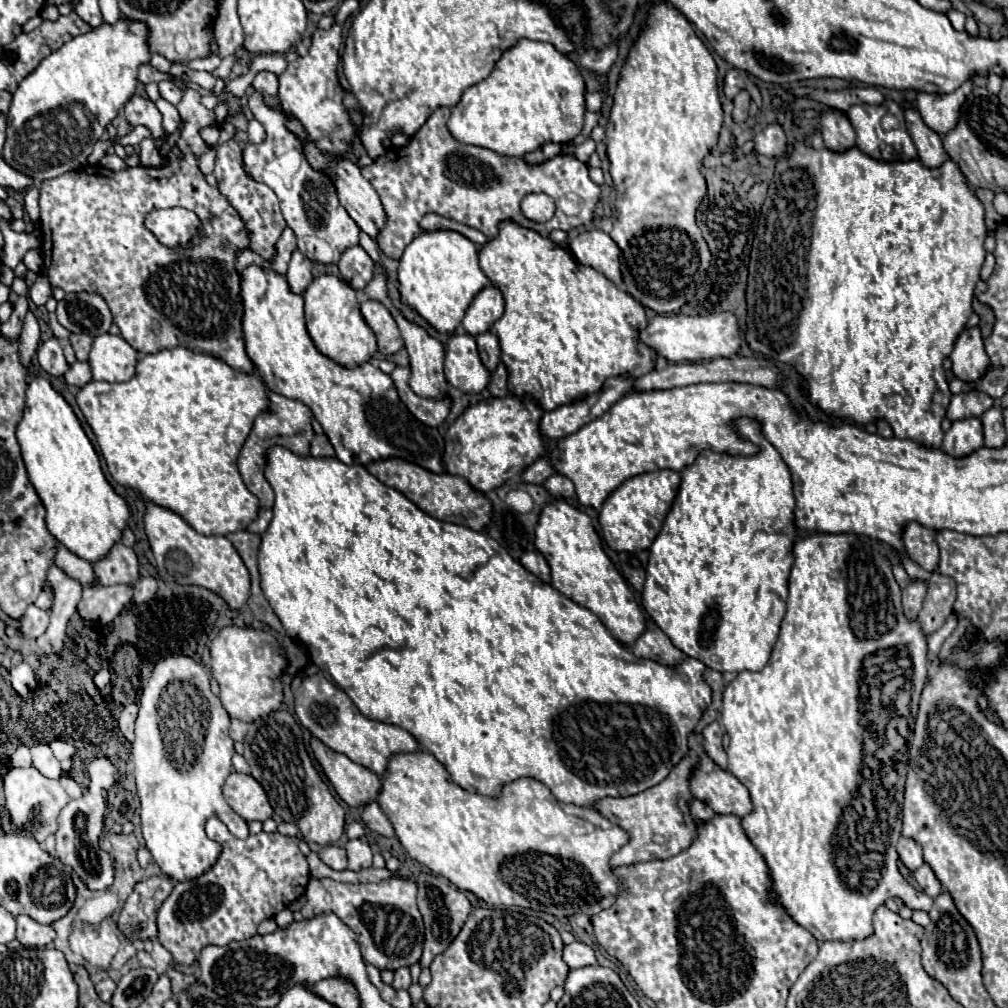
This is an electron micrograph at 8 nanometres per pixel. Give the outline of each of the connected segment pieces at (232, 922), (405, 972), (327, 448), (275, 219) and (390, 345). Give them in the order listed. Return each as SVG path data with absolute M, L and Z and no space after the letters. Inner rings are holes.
M216 816L206 822L206 834L222 844L222 854L218 862L204 876L190 882L174 884L172 894L158 910L158 940L164 948L170 950L178 964L192 964L200 956L200 950L206 946L226 946L234 940L248 940L256 936L258 924L266 918L274 918L296 898L300 898L310 880L308 862L298 848L298 838L282 836L278 832L260 832L256 836L240 840L232 836L230 830Z
M398 968L398 970L394 972L392 988L396 988L396 990L408 990L410 984L412 984L412 980L410 980L410 970L408 970L408 968Z
M316 434L310 442L310 454L312 456L334 456L334 448L324 434Z
M228 140L226 144L222 144L218 148L216 154L216 170L214 176L218 180L218 188L220 192L230 200L230 204L240 212L242 220L246 222L246 230L250 232L250 250L258 252L262 258L272 258L274 256L274 244L278 240L278 236L282 234L282 230L286 228L286 222L282 218L280 206L278 206L278 198L276 194L266 186L256 182L242 164L242 152L238 152L238 142L236 140Z
M366 300L364 304L360 304L360 312L362 312L366 324L370 326L370 330L374 332L374 336L378 340L378 350L382 354L386 354L386 356L394 354L404 346L400 330L396 326L392 314L388 312L388 308L382 302Z

